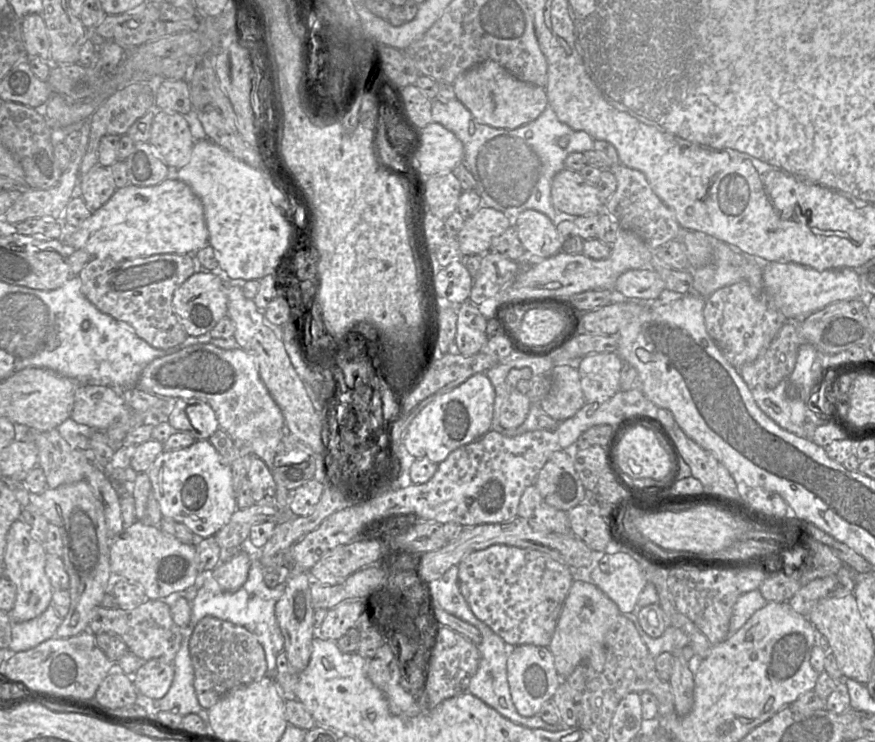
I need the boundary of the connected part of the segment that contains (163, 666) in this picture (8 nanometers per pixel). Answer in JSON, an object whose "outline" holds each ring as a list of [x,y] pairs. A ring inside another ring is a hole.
{"outline":[[[158,658],[144,661],[133,676],[133,683],[144,699],[158,700],[169,691],[174,678],[173,662]]]}

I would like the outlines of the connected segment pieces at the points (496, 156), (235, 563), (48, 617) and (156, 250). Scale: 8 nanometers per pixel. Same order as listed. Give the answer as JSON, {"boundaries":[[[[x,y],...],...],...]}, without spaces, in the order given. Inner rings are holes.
{"boundaries":[[[[432,99],[432,122],[443,125],[463,143],[463,163],[476,180],[476,193],[480,196],[482,207],[502,212],[513,226],[519,214],[532,209],[548,216],[554,223],[560,217],[551,200],[552,181],[555,175],[565,169],[565,159],[571,153],[594,150],[594,139],[584,131],[574,130],[561,122],[549,105],[532,122],[515,129],[501,129],[479,122],[469,109],[458,99],[442,103]]],[[[238,551],[228,561],[213,568],[201,588],[214,593],[236,591],[245,583],[251,563],[252,557],[247,552]]],[[[50,604],[35,618],[13,622],[9,650],[12,652],[29,650],[53,638],[63,618],[60,617],[53,604]]],[[[168,177],[154,186],[117,189],[106,204],[76,227],[67,245],[86,250],[95,259],[114,261],[158,254],[193,255],[209,245],[209,233],[199,198],[189,185],[177,177]]]]}

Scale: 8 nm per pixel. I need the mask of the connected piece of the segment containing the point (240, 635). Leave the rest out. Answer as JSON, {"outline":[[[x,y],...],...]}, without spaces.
{"outline":[[[205,616],[195,625],[189,638],[189,653],[194,669],[194,689],[205,710],[214,706],[231,690],[261,680],[267,674],[263,646],[245,627],[213,616]]]}

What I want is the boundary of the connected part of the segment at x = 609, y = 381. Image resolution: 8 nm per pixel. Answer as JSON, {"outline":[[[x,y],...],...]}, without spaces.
{"outline":[[[616,352],[590,354],[576,362],[587,403],[602,402],[620,391],[622,366]]]}

